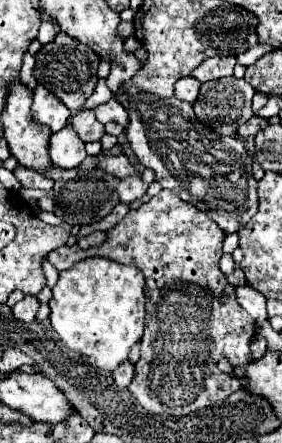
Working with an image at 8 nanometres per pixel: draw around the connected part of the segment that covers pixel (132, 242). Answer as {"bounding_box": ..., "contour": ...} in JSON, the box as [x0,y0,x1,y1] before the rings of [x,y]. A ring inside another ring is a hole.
{"bounding_box":[47,190,255,416],"contour":[[[161,190],[149,202],[145,202],[137,210],[129,210],[129,214],[107,232],[107,242],[93,250],[81,250],[75,246],[61,246],[47,256],[47,260],[59,270],[71,268],[75,262],[91,256],[103,256],[109,260],[117,260],[121,264],[135,264],[145,276],[145,296],[147,296],[147,318],[145,318],[145,334],[141,338],[141,358],[135,364],[135,376],[129,384],[129,392],[139,400],[139,404],[151,414],[165,416],[185,416],[189,412],[201,410],[205,406],[223,402],[229,394],[241,388],[241,378],[233,374],[225,374],[217,368],[217,360],[227,356],[231,366],[245,366],[251,360],[249,342],[255,334],[253,318],[237,304],[235,286],[231,286],[225,274],[219,270],[219,258],[223,254],[223,230],[209,220],[209,216],[197,210],[193,204],[183,202],[177,192]],[[227,294],[227,302],[219,298]]]}

